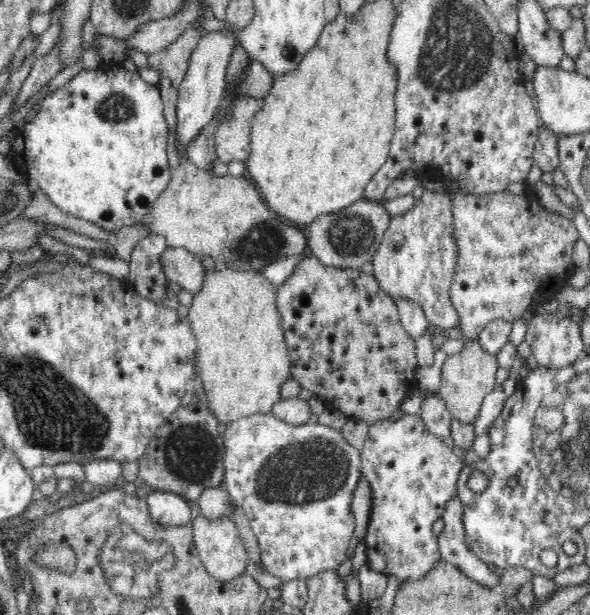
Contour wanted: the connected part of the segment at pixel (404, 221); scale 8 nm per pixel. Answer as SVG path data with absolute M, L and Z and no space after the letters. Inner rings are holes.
M425 189L414 207L402 215L391 217L382 243L371 259L380 287L393 300L401 297L417 303L429 323L441 333L457 323L457 315L447 301L447 288L455 264L455 239L451 237L451 230L452 212L447 191Z

